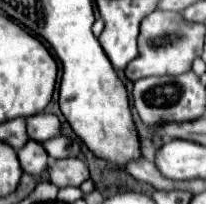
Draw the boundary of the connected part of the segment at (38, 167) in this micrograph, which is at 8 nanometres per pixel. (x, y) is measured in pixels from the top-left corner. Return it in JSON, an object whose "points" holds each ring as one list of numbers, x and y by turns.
{"points":[[29,141,25,147,17,151,17,157,21,161,23,171,35,177,41,177,41,173,49,165,49,155,47,151,43,151,43,145,39,141]]}

